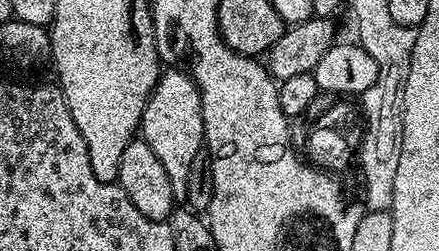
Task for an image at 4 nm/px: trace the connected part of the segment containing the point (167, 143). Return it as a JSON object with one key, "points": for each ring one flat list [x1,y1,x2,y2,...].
{"points":[[169,69,158,79,155,89,149,94,139,128,140,138,159,157,167,178,171,181,174,200,185,201,187,197,187,173,195,153,203,148,205,130,201,116,201,94,192,75,181,69]]}

